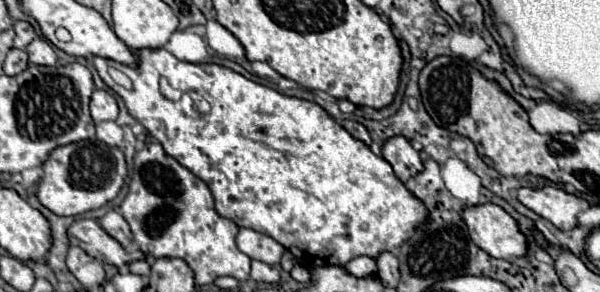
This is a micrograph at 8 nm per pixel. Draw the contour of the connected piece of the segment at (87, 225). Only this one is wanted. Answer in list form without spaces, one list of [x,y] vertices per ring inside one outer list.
[[[77,219],[69,227],[69,243],[81,247],[87,255],[99,259],[101,263],[123,265],[127,261],[145,259],[141,251],[127,253],[113,237],[109,237],[95,219]]]

